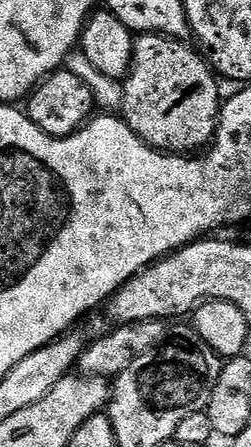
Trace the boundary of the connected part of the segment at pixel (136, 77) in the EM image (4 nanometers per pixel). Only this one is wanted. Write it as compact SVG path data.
M156 34L138 35L133 42L133 67L129 69L129 75L123 81L125 88L123 90L122 106L119 112L125 123L128 124L129 129L140 140L144 140L146 144L150 144L152 148L170 154L200 153L212 141L213 135L217 133L217 118L221 115L221 105L223 103L223 95L221 96L220 90L217 89L217 83L219 83L218 77L215 75L208 59L192 43L190 43L191 45L185 43L189 42L176 36L158 36Z

